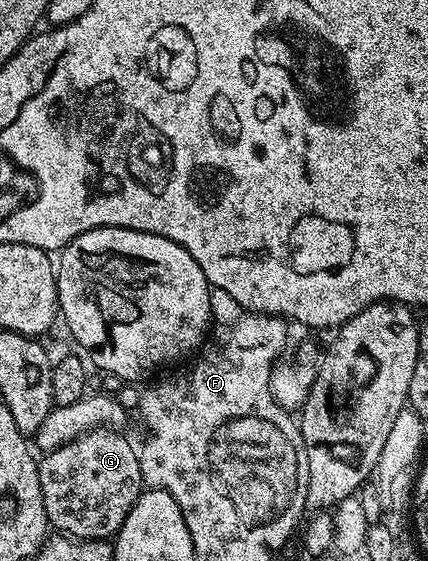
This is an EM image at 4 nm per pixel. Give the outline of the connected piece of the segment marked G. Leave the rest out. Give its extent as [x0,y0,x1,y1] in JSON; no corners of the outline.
[37,428,143,540]

